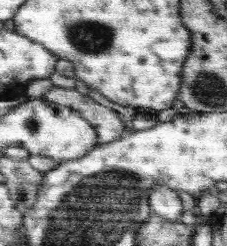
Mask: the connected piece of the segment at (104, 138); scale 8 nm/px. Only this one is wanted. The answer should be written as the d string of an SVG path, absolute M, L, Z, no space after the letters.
M55 87L42 99L76 110L94 127L100 144L119 140L126 132L126 122L120 118L115 110L98 104L89 96L81 95L76 89Z

